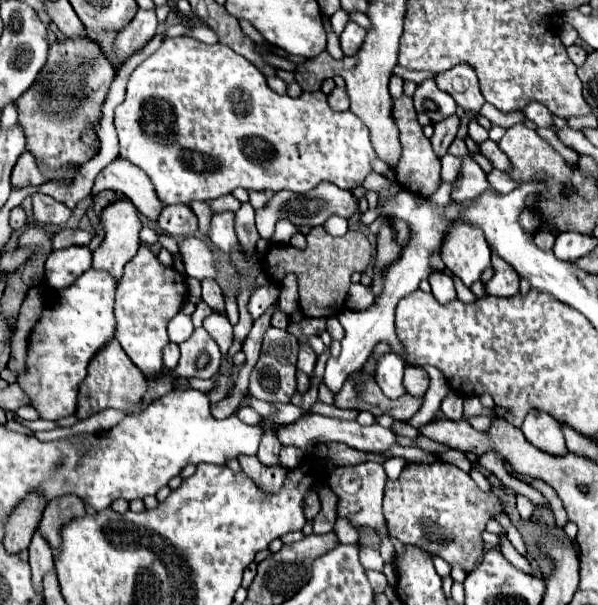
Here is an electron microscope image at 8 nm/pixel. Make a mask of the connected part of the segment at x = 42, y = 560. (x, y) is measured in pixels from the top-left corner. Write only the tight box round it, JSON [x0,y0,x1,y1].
[28,529,54,589]

